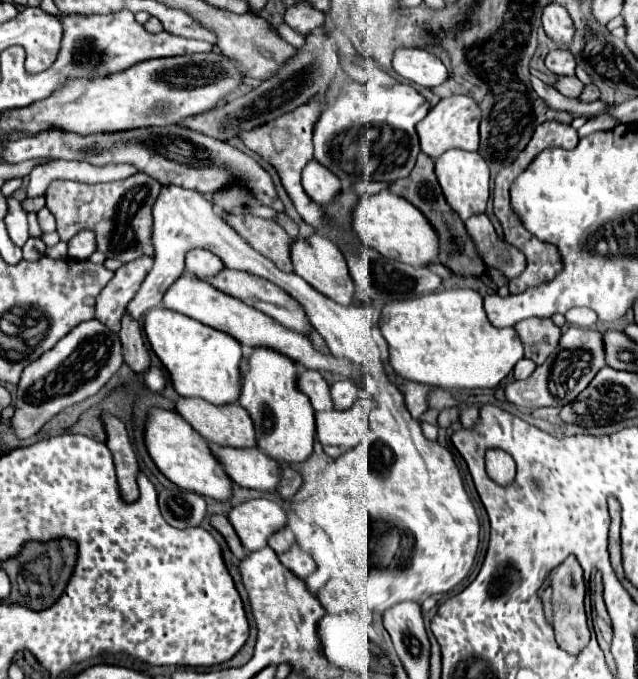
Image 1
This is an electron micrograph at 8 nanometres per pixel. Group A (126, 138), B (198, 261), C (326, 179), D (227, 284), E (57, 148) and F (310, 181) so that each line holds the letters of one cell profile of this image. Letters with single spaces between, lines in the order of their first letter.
A E
B
C F
D

